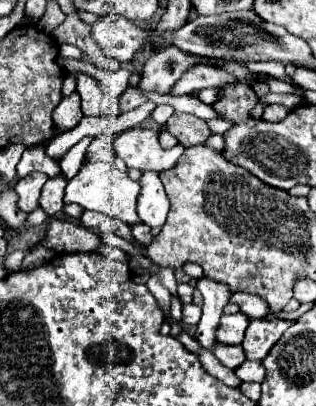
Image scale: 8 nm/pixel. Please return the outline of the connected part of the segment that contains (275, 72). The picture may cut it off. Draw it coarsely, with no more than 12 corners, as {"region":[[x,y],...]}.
{"region":[[248,62],[254,74],[285,78],[285,62]]}

